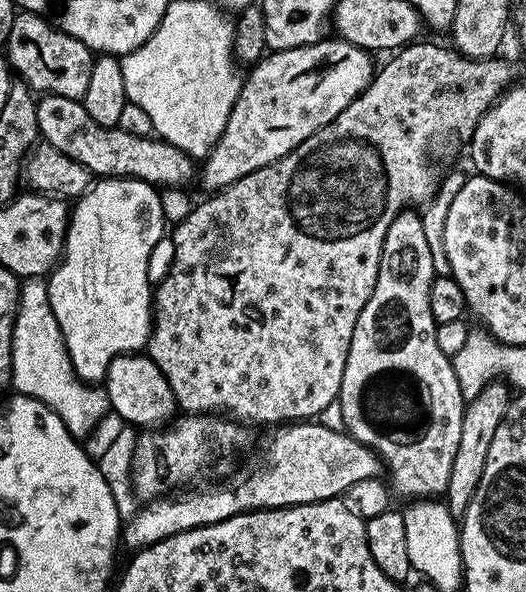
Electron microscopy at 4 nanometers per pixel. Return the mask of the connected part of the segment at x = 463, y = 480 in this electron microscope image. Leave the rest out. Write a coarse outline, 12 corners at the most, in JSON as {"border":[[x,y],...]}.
{"border":[[503,380],[465,404],[446,504],[463,518],[510,404]]}

